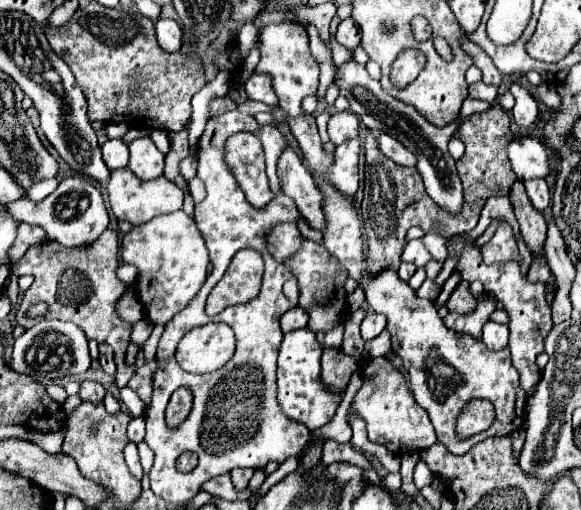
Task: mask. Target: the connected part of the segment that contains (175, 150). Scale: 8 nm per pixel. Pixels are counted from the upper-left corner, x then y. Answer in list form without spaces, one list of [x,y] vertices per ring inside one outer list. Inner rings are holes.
[[[181,130],[181,132],[168,134],[169,152],[165,156],[165,178],[175,182],[183,192],[185,192],[185,204],[183,204],[183,210],[193,216],[193,198],[189,194],[189,188],[187,188],[187,180],[183,178],[183,174],[179,172],[179,164],[183,158],[191,156],[191,152],[187,152],[187,130]]]

